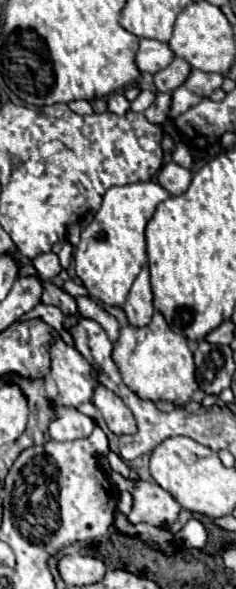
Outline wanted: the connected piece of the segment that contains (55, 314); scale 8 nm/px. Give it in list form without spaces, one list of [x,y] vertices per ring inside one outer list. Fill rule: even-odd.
[[[40,303],[33,310],[22,315],[19,320],[28,321],[34,318],[40,318],[45,321],[60,333],[60,336],[65,343],[74,346],[74,341],[70,333],[66,331],[62,325],[64,316],[58,307]]]

